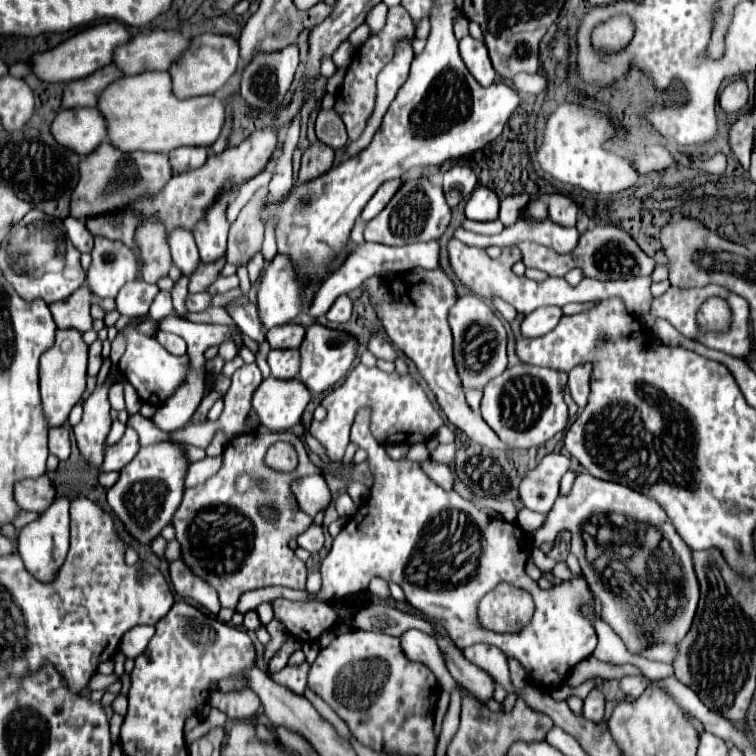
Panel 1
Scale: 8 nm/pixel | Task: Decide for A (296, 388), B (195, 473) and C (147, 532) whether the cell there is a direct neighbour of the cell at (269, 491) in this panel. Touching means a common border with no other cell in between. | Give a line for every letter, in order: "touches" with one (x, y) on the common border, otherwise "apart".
A: touches (275, 431)
B: touches (210, 477)
C: touches (179, 505)

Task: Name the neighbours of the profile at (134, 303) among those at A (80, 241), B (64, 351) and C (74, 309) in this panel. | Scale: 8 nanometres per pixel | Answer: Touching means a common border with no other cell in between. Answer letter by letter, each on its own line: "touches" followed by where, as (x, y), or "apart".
A: apart
B: apart
C: apart

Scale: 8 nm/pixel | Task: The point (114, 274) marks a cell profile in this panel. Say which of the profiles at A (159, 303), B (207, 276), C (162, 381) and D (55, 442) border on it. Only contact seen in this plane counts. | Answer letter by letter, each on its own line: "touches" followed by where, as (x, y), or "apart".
A: apart
B: apart
C: apart
D: apart

